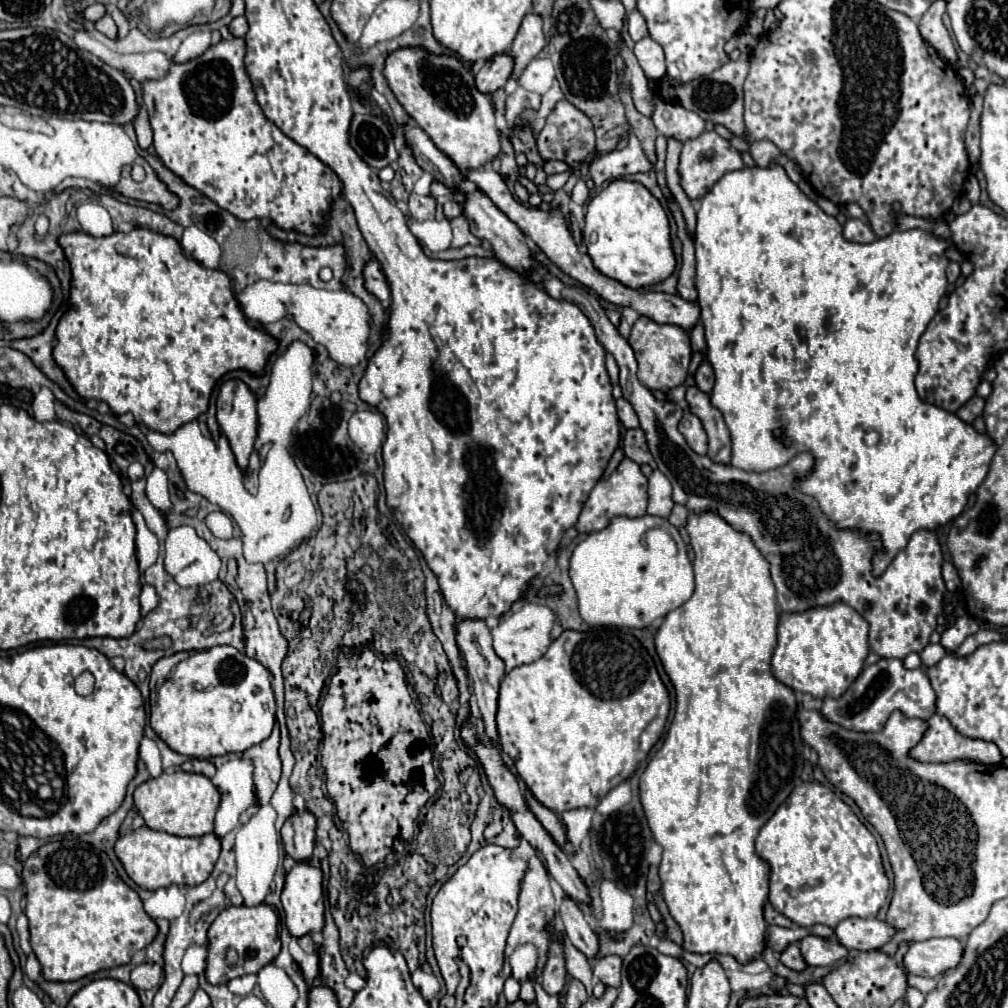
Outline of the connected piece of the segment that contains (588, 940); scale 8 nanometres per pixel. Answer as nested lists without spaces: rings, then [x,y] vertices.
[[[570,898],[564,900],[564,904],[560,906],[560,920],[564,924],[564,932],[568,940],[588,958],[590,964],[594,964],[598,958],[600,942],[598,942],[598,936],[588,926],[588,922],[584,920],[584,914],[574,900]]]

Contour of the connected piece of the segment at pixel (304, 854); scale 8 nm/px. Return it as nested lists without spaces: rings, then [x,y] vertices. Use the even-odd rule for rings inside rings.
[[[310,812],[290,816],[280,830],[284,850],[296,862],[310,862],[316,844],[316,818]]]

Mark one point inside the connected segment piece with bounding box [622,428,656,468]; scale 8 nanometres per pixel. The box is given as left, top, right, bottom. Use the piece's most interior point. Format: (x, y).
(635, 448)

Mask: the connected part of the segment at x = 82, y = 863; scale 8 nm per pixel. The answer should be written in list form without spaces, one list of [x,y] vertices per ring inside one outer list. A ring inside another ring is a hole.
[[[58,840],[44,844],[24,862],[22,878],[28,898],[24,914],[30,920],[30,944],[42,964],[42,974],[46,980],[72,982],[98,970],[128,964],[130,958],[138,950],[144,950],[158,934],[158,926],[150,920],[150,916],[146,916],[136,890],[132,890],[118,876],[106,852],[86,842]]]

